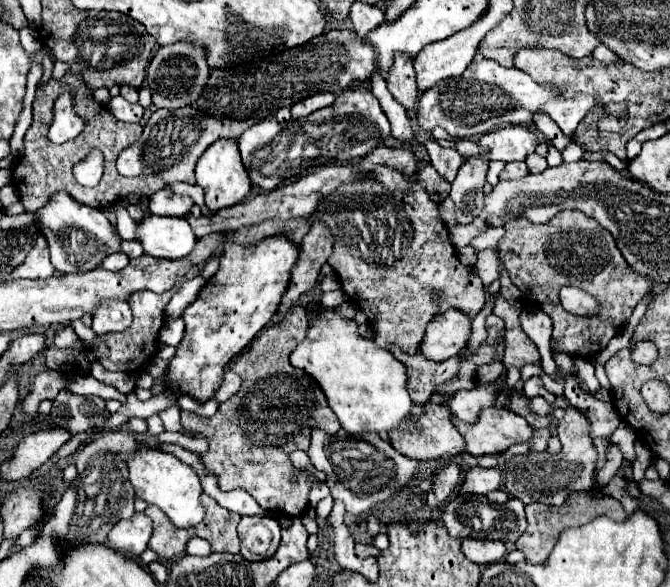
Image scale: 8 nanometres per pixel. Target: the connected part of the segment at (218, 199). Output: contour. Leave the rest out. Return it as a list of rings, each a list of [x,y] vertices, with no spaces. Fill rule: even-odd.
[[[220,139],[220,142],[214,142],[206,150],[206,154],[196,164],[196,182],[204,188],[206,208],[212,210],[212,212],[218,212],[220,208],[240,204],[248,196],[248,192],[252,190],[252,182],[250,182],[248,172],[244,170],[244,164],[240,160],[238,144],[235,140]]]

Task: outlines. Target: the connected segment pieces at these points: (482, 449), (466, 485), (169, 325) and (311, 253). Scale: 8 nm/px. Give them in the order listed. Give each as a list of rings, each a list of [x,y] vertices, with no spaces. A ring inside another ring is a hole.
[[[496,406],[484,408],[476,422],[462,422],[458,418],[452,418],[452,422],[464,436],[464,452],[472,456],[500,454],[512,444],[530,440],[534,432],[522,416]]]
[[[474,466],[466,472],[466,478],[460,486],[460,494],[488,494],[496,490],[500,482],[502,482],[502,472],[498,468]]]
[[[176,318],[176,320],[170,320],[162,326],[160,330],[160,342],[162,344],[170,344],[170,346],[178,346],[178,342],[182,340],[184,336],[184,320],[182,318]]]
[[[318,220],[300,244],[300,256],[296,260],[296,266],[292,268],[290,286],[284,292],[284,298],[278,308],[280,314],[290,310],[304,292],[314,288],[320,276],[320,268],[330,258],[330,254],[332,254],[332,236],[324,226],[324,222]]]

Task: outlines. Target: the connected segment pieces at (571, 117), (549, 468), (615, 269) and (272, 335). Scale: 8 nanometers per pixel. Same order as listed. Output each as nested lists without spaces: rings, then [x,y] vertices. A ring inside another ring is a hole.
[[[476,56],[464,74],[440,80],[436,88],[430,88],[422,94],[416,108],[416,118],[424,132],[432,132],[436,126],[440,126],[450,136],[474,138],[508,124],[532,122],[534,112],[546,112],[550,118],[554,118],[564,136],[570,136],[578,122],[594,106],[596,98],[590,94],[576,94],[572,100],[566,100],[552,86],[536,84],[526,72],[518,68],[504,68],[498,62]]]
[[[570,406],[564,418],[558,424],[558,438],[562,442],[560,454],[546,452],[528,452],[524,456],[514,456],[504,462],[504,488],[512,498],[530,502],[544,502],[552,506],[562,506],[572,492],[584,492],[594,486],[594,462],[596,448],[592,446],[592,438],[588,436],[590,424],[586,418]]]
[[[562,210],[544,224],[534,224],[528,222],[526,218],[516,218],[508,222],[504,228],[506,228],[506,236],[500,240],[500,258],[506,264],[514,286],[522,292],[522,302],[544,310],[552,318],[552,352],[564,352],[572,358],[584,358],[584,360],[594,358],[626,326],[632,310],[646,296],[650,288],[648,278],[634,274],[628,268],[624,256],[620,254],[612,234],[606,228],[602,228],[594,218],[578,210]],[[562,286],[578,286],[594,294],[599,303],[598,314],[592,318],[578,318],[566,312],[560,306],[560,298],[558,298]]]
[[[296,306],[280,322],[266,326],[238,356],[234,356],[230,360],[228,368],[242,378],[242,388],[232,398],[228,398],[224,404],[220,404],[218,412],[212,418],[202,418],[194,412],[182,410],[182,426],[186,430],[204,434],[208,444],[210,444],[210,450],[208,450],[208,454],[202,456],[202,460],[204,460],[208,472],[212,472],[218,478],[220,490],[226,492],[226,490],[242,488],[264,510],[280,510],[286,516],[306,514],[308,492],[310,492],[312,484],[316,482],[310,474],[296,470],[292,466],[292,462],[288,460],[288,454],[292,450],[304,450],[306,452],[308,446],[310,446],[310,432],[314,428],[322,428],[328,434],[336,434],[340,430],[340,422],[338,422],[336,414],[328,408],[326,396],[320,390],[320,386],[308,374],[300,374],[300,370],[296,370],[288,360],[294,346],[304,340],[306,332],[308,332],[308,312],[306,312],[304,306]],[[292,474],[298,476],[296,484],[290,484]]]

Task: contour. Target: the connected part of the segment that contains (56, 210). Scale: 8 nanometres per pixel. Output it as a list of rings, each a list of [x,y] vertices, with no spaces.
[[[64,190],[54,194],[46,202],[46,206],[36,210],[34,224],[40,226],[40,230],[44,230],[44,238],[50,248],[52,266],[64,274],[66,272],[84,274],[88,270],[94,270],[104,260],[104,256],[112,252],[120,252],[122,240],[106,219],[104,212],[72,200],[72,196],[66,194]]]

